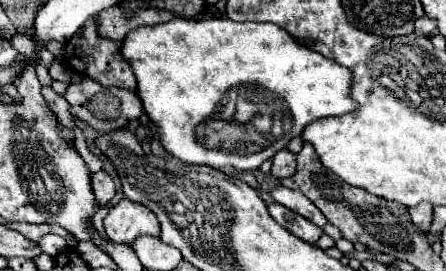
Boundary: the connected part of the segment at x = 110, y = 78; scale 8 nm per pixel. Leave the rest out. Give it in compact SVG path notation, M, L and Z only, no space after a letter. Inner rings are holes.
M97 17L89 19L89 21L85 23L85 27L71 37L71 41L65 45L65 63L67 63L71 69L79 71L79 73L83 73L83 69L85 69L85 73L87 73L91 79L101 81L101 85L105 85L105 87L115 85L115 87L121 87L121 89L135 91L135 89L137 89L137 81L135 81L133 71L129 69L129 63L121 57L121 41L101 39L101 37L97 35L97 25L95 25L95 23L97 23Z

